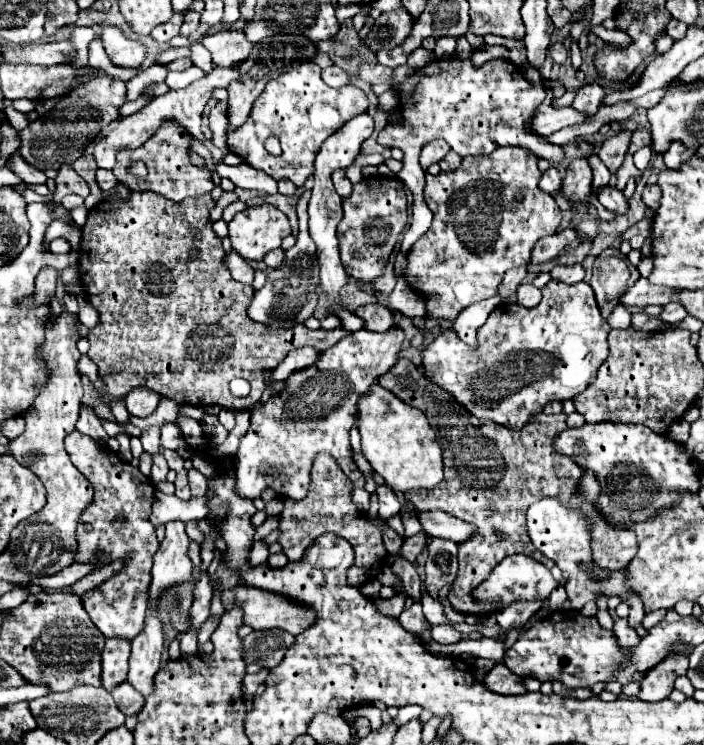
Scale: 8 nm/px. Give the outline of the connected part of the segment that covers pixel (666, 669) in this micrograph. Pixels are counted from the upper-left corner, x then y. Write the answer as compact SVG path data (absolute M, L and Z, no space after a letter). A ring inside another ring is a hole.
M670 654L660 664L656 664L642 680L642 688L638 698L644 702L658 702L660 698L668 698L674 688L676 674L682 676L688 672L688 656Z

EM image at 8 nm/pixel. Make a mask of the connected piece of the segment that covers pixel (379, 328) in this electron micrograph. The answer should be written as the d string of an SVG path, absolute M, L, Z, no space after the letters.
M368 304L368 306L360 306L356 310L356 314L364 320L364 328L366 330L374 330L374 332L384 332L388 328L392 328L394 324L394 310L382 306L382 304Z

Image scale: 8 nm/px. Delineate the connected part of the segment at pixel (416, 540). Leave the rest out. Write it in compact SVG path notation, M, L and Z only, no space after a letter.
M420 532L420 534L412 536L412 538L406 538L404 544L402 544L400 554L402 554L406 560L414 562L416 556L426 548L426 542L428 542L428 534L426 534L426 532Z

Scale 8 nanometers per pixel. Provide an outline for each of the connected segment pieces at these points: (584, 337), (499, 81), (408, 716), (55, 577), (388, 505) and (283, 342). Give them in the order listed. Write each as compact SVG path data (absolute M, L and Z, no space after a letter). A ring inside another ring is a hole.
M550 280L542 288L542 300L534 308L524 308L516 302L504 302L492 310L486 324L478 328L476 346L466 344L460 336L446 328L432 344L422 352L424 372L444 390L448 390L470 414L480 420L492 420L508 428L522 428L528 418L540 412L548 402L564 402L580 394L594 382L596 370L608 356L606 336L610 326L600 316L592 288L586 282L564 284Z
M472 56L434 60L424 68L418 68L404 82L392 82L392 88L400 98L400 120L388 122L384 130L380 130L378 142L382 146L400 148L404 152L400 180L414 194L412 224L404 234L402 252L408 252L412 248L412 244L428 230L434 216L422 196L424 170L422 166L418 166L418 154L426 142L444 138L450 148L462 158L492 154L494 150L504 146L524 146L538 158L546 158L554 164L566 160L566 152L562 146L552 144L546 136L528 130L526 120L532 118L542 104L542 100L546 98L546 90L542 84L528 82L510 60L488 60L482 66L476 66L472 62Z
M407 705L404 708L400 708L400 712L398 712L398 716L392 720L398 728L400 726L404 726L406 722L410 722L410 720L414 720L414 718L418 718L420 716L420 706L418 705Z
M74 562L72 566L52 574L52 576L40 576L40 578L32 578L32 584L38 584L42 586L44 590L60 590L60 588L66 588L70 584L74 584L76 580L80 580L82 576L90 574L92 566L90 564L80 564L80 562Z
M378 484L376 486L376 496L378 496L378 502L380 502L380 516L384 520L388 520L390 516L396 516L400 512L400 502L396 498L396 494L392 492L390 486L386 484Z
M132 190L128 194L128 202L100 202L96 208L90 210L86 226L82 228L82 242L80 242L80 276L82 276L82 284L84 290L90 298L90 302L94 304L94 308L100 312L100 324L88 334L90 340L90 350L88 356L92 362L98 364L98 372L100 376L104 376L106 386L114 388L114 396L122 396L128 394L132 388L136 386L146 386L152 388L158 394L164 394L166 398L178 402L178 404L190 404L190 406L222 406L222 408L230 408L230 410L246 410L248 406L252 406L252 402L260 400L262 392L264 392L264 374L272 368L276 368L290 350L294 348L302 348L302 346L312 346L316 348L316 330L306 328L304 324L296 324L296 326L280 326L280 328L272 328L268 324L256 322L248 316L248 306L252 302L254 290L252 286L246 286L242 282L236 282L230 278L228 270L224 270L224 266L220 266L220 256L224 256L224 248L220 246L220 238L216 238L216 234L212 232L210 224L208 224L208 214L214 208L214 198L208 194L208 202L172 202L160 194L154 192L136 192ZM186 244L198 244L198 258L188 260L186 262ZM290 328L294 328L294 348L290 348ZM232 378L244 378L250 382L250 394L246 398L238 398L230 392L228 384Z

